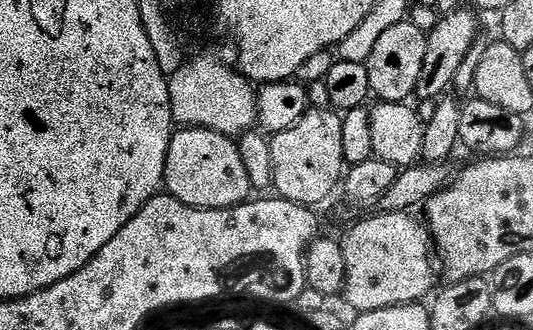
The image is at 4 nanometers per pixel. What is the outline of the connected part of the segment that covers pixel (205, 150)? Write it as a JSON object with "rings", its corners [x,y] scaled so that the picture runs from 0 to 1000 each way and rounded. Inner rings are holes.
{"rings":[[[334,388],[321,421],[321,445],[313,458],[310,497],[308,570],[315,594],[336,603],[336,615],[351,615],[351,627],[368,633],[437,633],[456,621],[471,597],[471,542],[463,536],[463,503],[456,494],[456,470],[448,470],[445,427],[426,409],[411,409],[386,391]]]}

